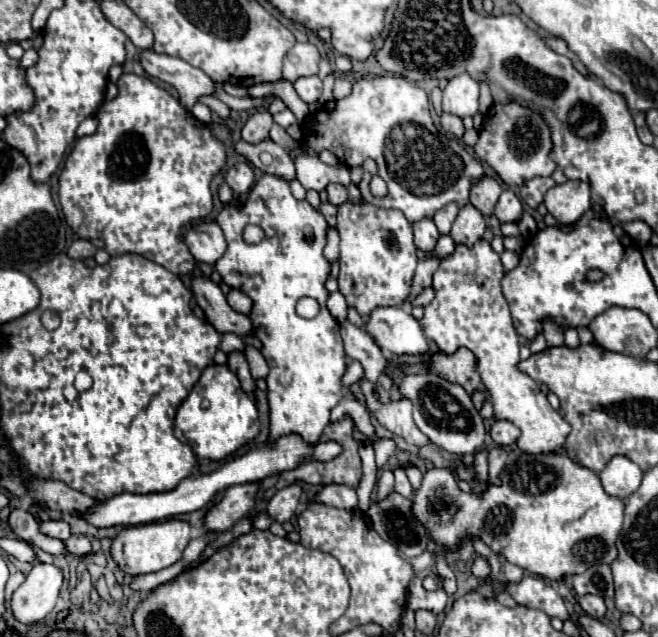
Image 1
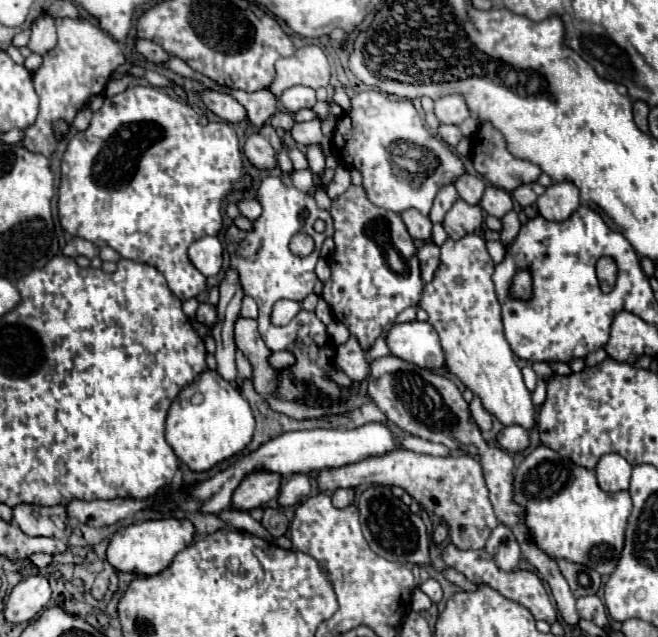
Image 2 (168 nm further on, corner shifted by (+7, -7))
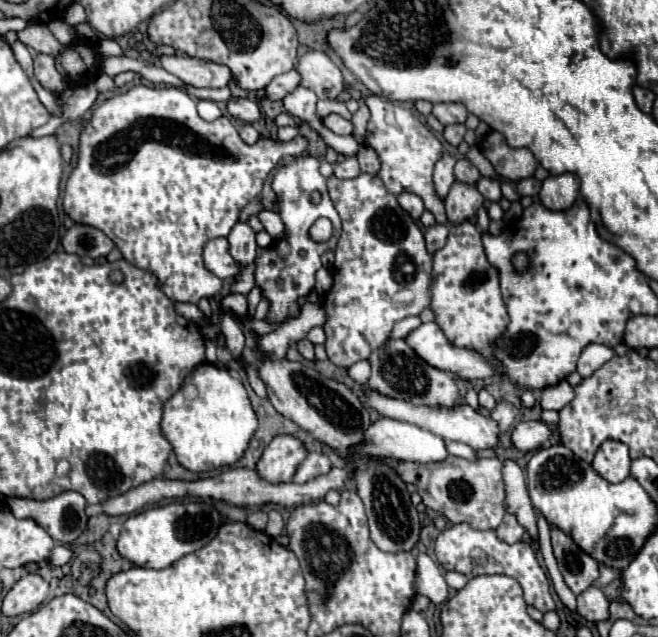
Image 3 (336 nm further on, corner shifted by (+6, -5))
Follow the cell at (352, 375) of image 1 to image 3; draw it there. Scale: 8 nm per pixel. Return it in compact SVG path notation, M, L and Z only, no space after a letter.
M360 360L360 362L356 362L354 366L350 366L350 368L348 368L348 374L350 374L350 378L354 378L356 382L366 384L368 378L370 378L370 364L368 364L368 360Z

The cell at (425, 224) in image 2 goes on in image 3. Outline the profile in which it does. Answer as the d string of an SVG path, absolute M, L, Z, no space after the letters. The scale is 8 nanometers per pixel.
M402 190L402 192L398 194L398 204L400 204L414 220L418 220L418 218L422 216L422 212L424 212L422 198L416 196L414 192L408 192L408 190Z

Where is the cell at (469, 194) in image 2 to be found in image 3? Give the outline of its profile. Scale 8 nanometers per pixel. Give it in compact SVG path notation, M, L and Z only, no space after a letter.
M460 158L454 166L454 176L458 182L466 182L466 184L476 184L480 178L480 172L470 164L468 158Z

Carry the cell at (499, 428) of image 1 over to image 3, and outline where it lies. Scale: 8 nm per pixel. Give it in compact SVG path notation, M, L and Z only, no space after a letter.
M520 422L512 434L512 442L518 450L530 452L550 440L554 430L546 422Z

